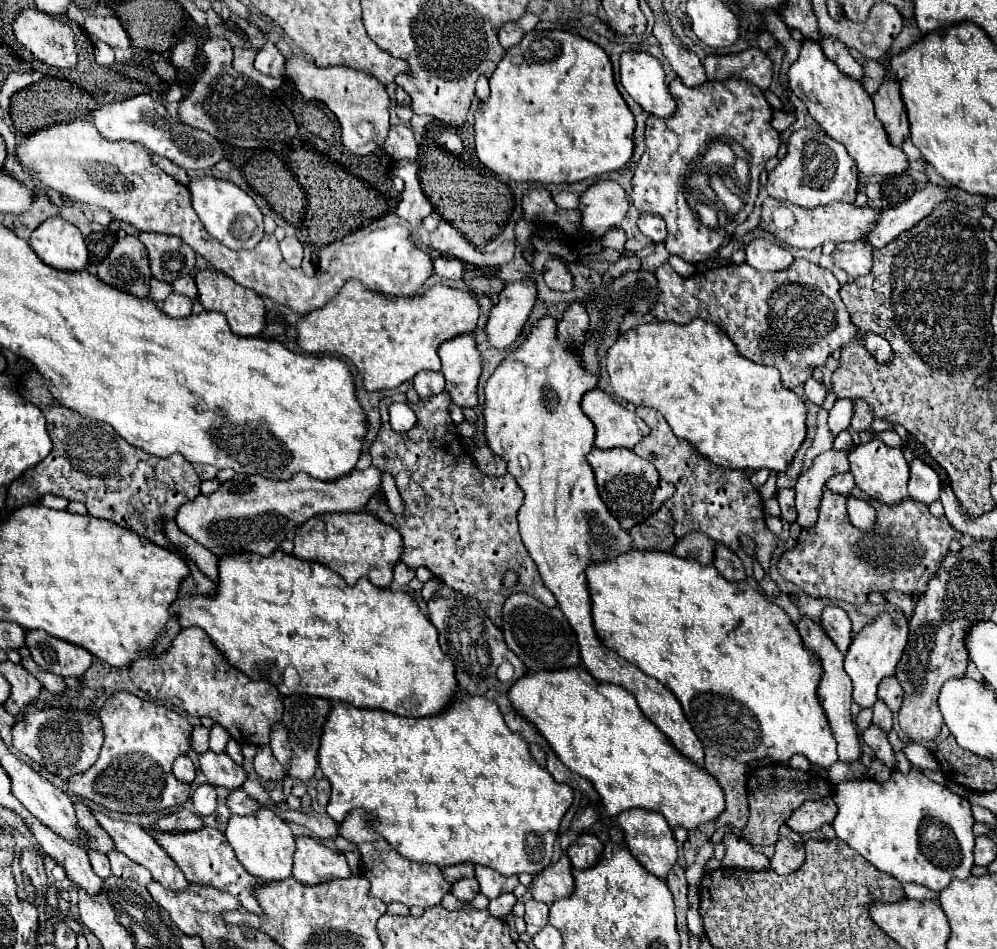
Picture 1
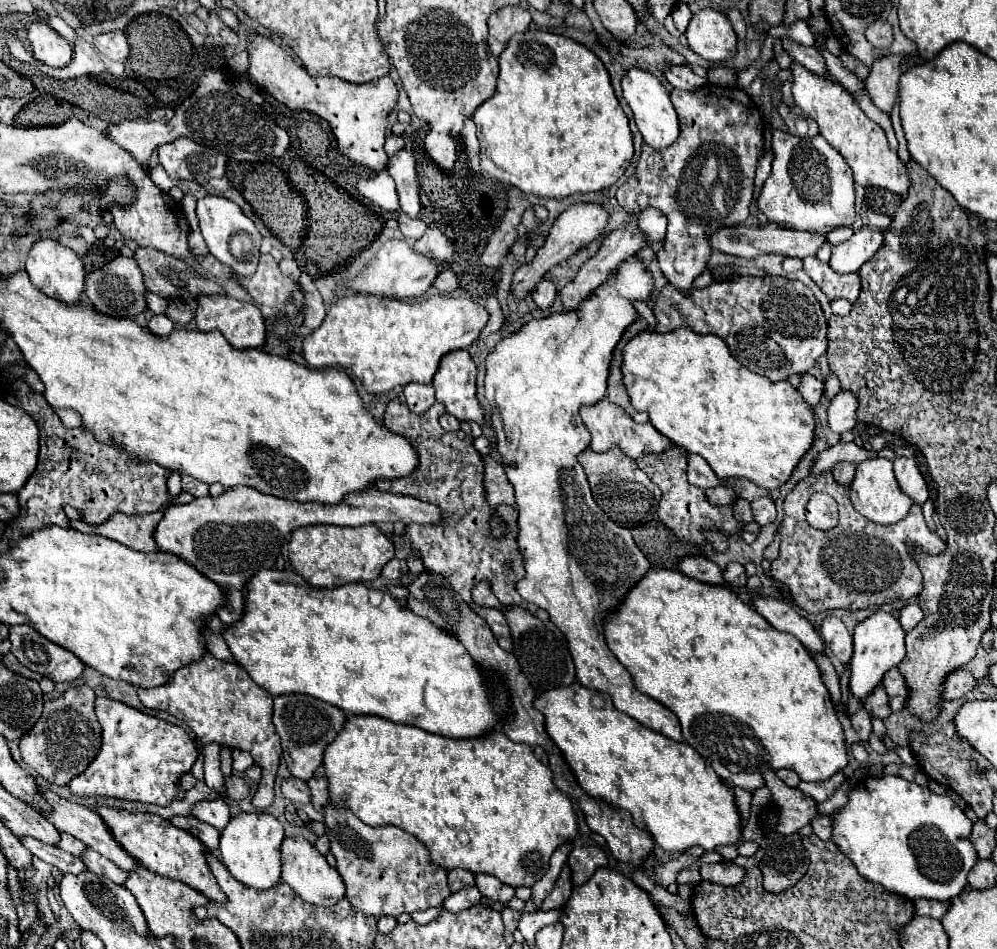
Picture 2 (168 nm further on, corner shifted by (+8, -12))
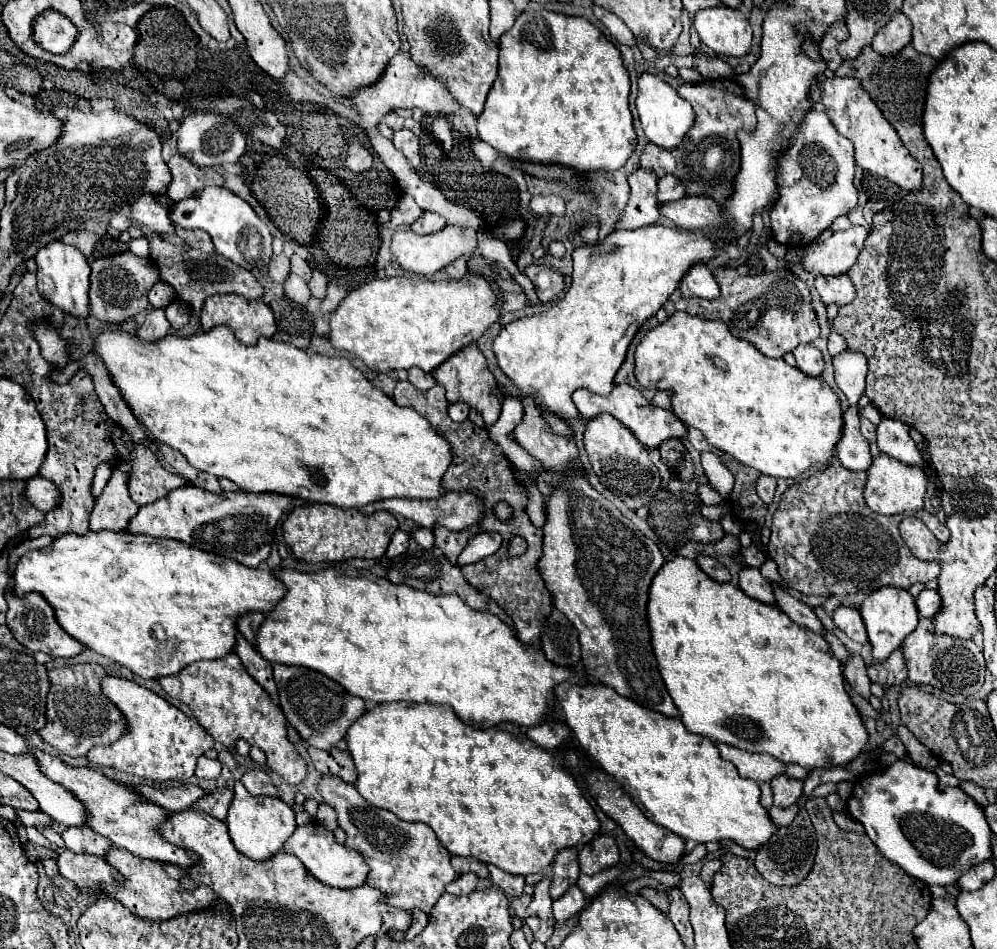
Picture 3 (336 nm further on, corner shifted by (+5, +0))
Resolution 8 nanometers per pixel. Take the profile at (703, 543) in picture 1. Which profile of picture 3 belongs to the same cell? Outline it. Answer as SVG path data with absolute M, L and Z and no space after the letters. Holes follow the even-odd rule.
M699 555L695 561L697 561L697 565L699 565L711 579L715 579L717 583L729 583L729 581L731 581L731 575L729 575L727 567L721 565L715 557Z

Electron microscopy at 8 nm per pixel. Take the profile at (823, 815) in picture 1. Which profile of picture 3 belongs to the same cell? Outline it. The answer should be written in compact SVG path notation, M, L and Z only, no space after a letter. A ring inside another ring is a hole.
M787 775L773 777L771 787L773 787L773 801L775 801L777 807L793 805L803 791L803 783L797 781L797 779L791 779Z

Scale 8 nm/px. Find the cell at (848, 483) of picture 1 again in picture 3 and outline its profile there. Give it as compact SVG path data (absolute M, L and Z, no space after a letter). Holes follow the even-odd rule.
M851 405L845 413L845 427L843 427L843 437L837 443L835 455L841 461L845 469L851 471L867 471L873 457L869 453L869 441L861 435L859 431L859 407Z

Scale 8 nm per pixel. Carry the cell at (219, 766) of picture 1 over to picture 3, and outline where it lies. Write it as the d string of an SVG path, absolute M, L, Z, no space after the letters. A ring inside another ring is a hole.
M251 769L243 775L241 783L245 785L245 789L251 793L251 795L271 795L271 797L279 797L279 791L277 787L273 785L271 777L261 771L261 769Z

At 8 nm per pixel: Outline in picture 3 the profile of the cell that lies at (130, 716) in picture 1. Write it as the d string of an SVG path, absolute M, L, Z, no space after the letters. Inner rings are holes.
M119 677L103 679L103 693L125 711L125 719L129 721L129 733L119 741L93 747L87 757L93 765L109 765L119 771L129 771L147 781L187 781L193 771L197 759L215 745L215 739L201 729L195 717L187 717L175 705L167 703L153 691Z

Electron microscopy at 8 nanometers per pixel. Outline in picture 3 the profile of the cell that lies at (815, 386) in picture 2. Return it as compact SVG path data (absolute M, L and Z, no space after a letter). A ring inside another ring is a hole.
M811 343L809 345L799 345L795 351L795 361L797 361L797 367L807 373L809 377L819 377L825 363L823 363L823 357L821 357L821 351L817 347L813 347Z

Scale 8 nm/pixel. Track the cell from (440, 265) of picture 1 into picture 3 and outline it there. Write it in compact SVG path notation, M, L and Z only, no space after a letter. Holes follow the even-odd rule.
M461 257L461 259L453 261L453 263L449 263L445 271L447 271L447 275L449 275L449 277L453 277L453 279L459 279L459 277L463 277L463 275L467 273L467 261Z

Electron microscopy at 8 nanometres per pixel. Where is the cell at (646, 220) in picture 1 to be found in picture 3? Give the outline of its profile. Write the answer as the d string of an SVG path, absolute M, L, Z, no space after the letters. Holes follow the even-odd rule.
M673 175L661 177L659 179L659 191L657 191L659 203L661 201L677 201L677 197L685 197L685 185Z

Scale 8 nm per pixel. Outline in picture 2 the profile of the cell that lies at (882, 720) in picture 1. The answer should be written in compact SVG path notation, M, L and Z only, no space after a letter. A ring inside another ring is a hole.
M882 687L874 689L874 693L870 693L870 697L866 697L864 709L868 711L870 717L878 717L878 719L886 719L890 715L888 697L886 697L886 693L884 693Z

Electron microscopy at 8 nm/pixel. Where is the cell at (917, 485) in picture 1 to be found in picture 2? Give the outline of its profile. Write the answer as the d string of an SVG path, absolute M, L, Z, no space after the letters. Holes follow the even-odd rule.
M896 457L894 459L894 473L896 473L896 481L898 481L900 489L916 505L924 505L928 499L928 487L916 467L916 461L912 457Z

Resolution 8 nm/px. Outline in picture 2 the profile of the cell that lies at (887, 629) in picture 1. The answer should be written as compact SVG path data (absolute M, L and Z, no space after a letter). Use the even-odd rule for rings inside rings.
M876 611L874 615L870 615L868 619L864 619L862 623L856 625L854 635L852 635L854 637L854 655L848 663L848 667L850 667L848 689L858 701L864 701L878 687L884 673L902 661L902 657L904 657L904 635L906 633L904 633L900 621L886 611Z

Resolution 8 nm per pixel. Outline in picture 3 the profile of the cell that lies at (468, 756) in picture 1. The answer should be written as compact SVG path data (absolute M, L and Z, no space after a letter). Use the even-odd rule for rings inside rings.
M387 703L387 705L377 705L373 711L363 713L347 731L347 749L357 765L359 777L357 777L357 791L375 807L383 807L391 813L395 813L399 819L405 821L423 821L427 823L439 837L439 841L443 843L443 847L451 853L451 855L459 855L459 857L467 857L473 855L477 857L481 863L491 863L507 873L515 873L515 875L529 875L529 873L541 873L543 869L547 869L553 859L555 853L563 847L575 847L575 845L585 845L589 841L593 841L593 837L599 831L599 819L595 815L595 809L589 805L589 801L585 799L583 791L579 789L577 781L563 769L563 765L559 763L559 759L555 755L549 755L545 749L541 749L537 743L533 743L531 739L527 739L527 735L523 735L519 731L517 725L509 725L509 723L499 723L493 725L489 729L473 729L471 725L463 723L449 705L431 705L431 703Z

